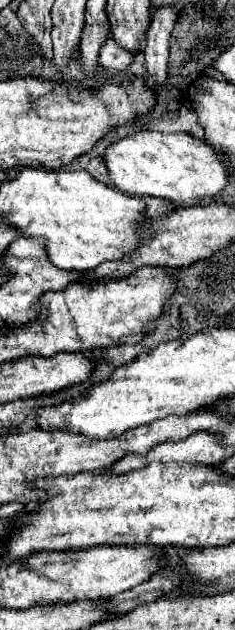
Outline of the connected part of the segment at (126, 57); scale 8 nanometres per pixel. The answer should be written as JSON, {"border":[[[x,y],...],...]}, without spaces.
{"border":[[[108,35],[104,47],[100,47],[100,65],[110,73],[116,75],[120,71],[124,71],[130,63],[132,63],[134,55],[122,47],[118,47],[114,43],[114,39]]]}

